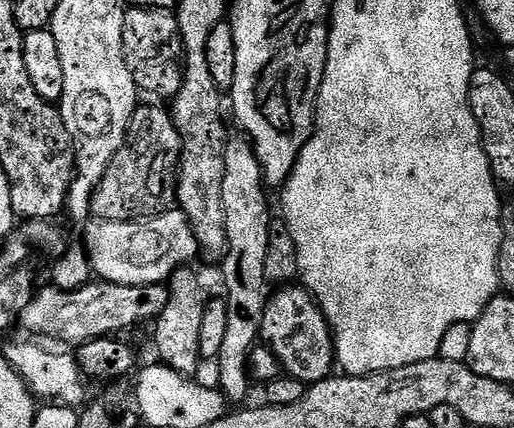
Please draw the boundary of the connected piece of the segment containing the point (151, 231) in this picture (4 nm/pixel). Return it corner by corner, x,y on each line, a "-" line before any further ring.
172,208
160,214
157,218
145,218
137,222
105,222
102,220
91,220
86,223
87,226
87,242
85,241
85,249
87,257
91,259
91,268
96,279
104,282
112,282
113,284
125,284
126,286
157,286
166,283
170,279
171,275
176,270
182,270
194,258
200,257
199,245
197,244
197,236
193,236
193,228
189,224
189,220
184,216
182,210
178,208

